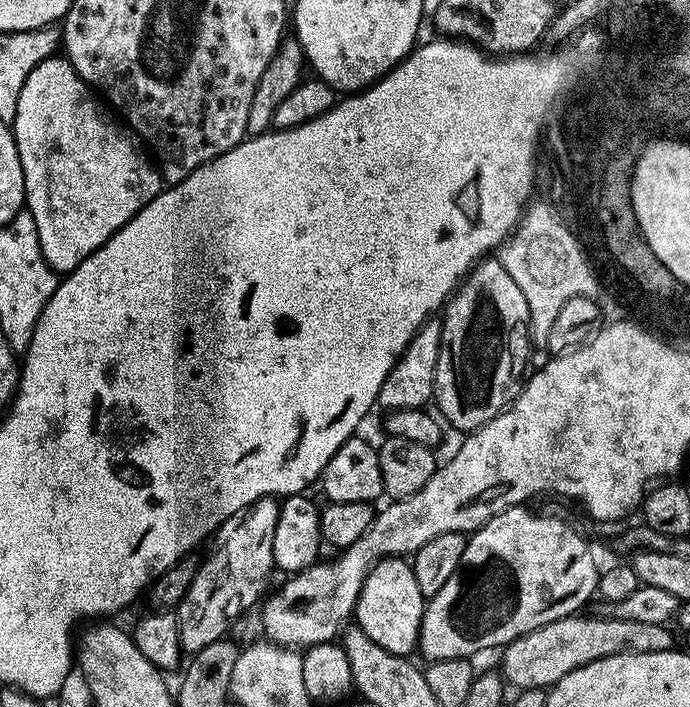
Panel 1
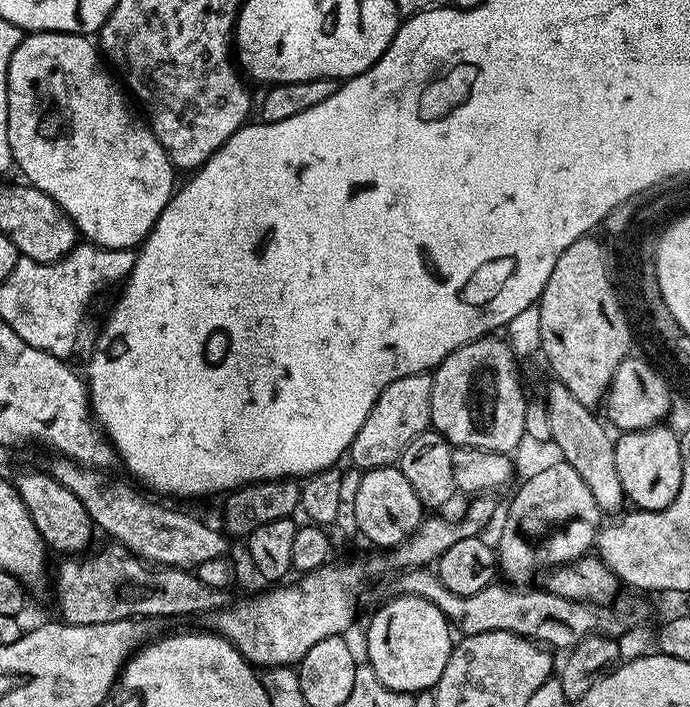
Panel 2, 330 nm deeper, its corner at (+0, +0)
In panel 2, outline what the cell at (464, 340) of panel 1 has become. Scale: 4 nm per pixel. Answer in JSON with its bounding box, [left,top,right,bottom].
[431,334,530,453]

